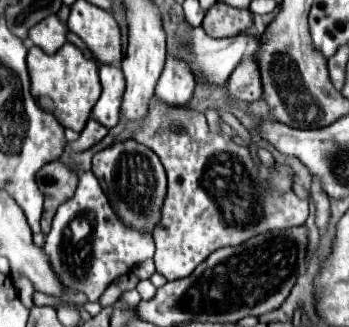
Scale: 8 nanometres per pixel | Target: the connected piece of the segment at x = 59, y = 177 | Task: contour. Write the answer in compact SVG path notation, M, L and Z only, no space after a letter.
M52 161L36 173L36 183L46 199L42 213L42 231L48 233L56 209L74 195L78 177L72 175L72 169L66 163Z

